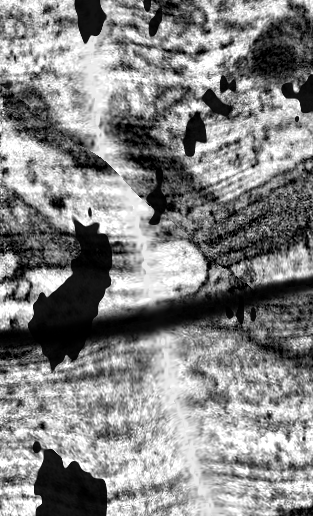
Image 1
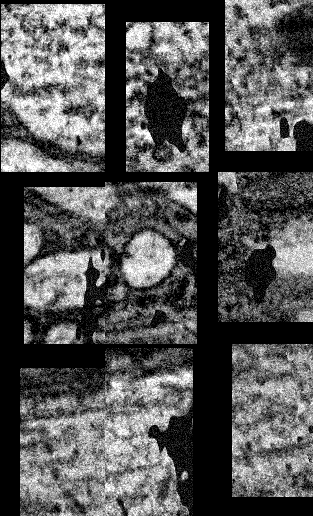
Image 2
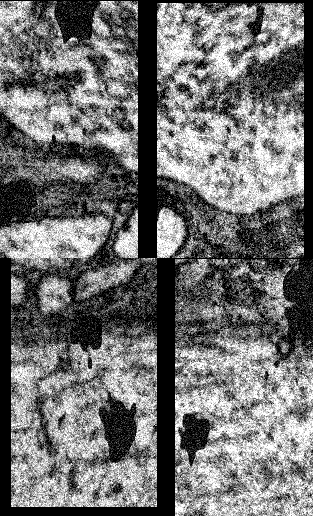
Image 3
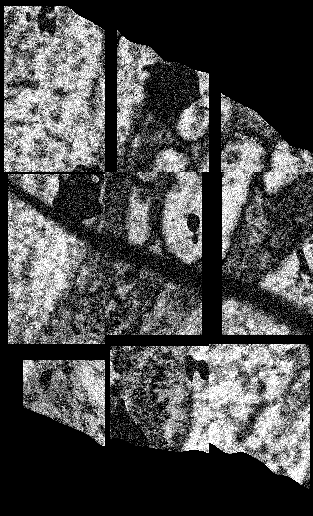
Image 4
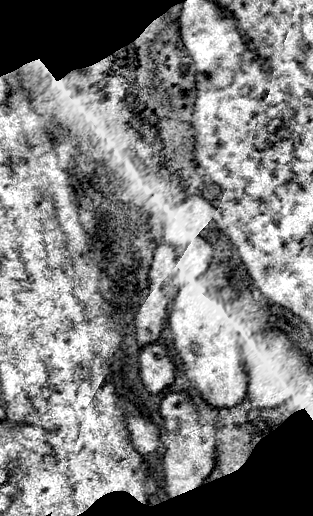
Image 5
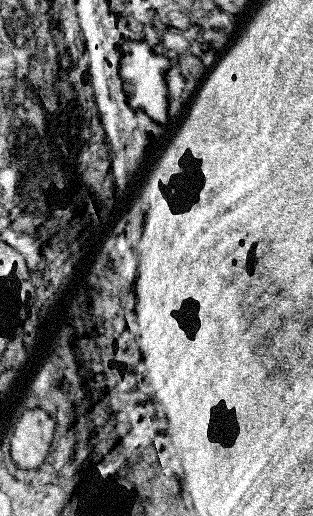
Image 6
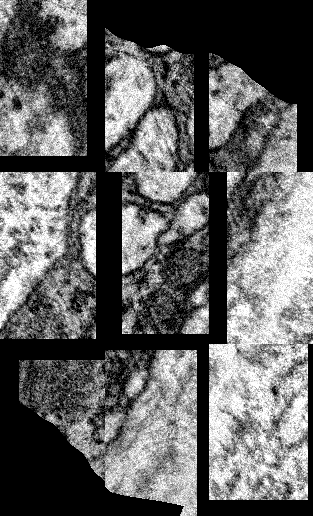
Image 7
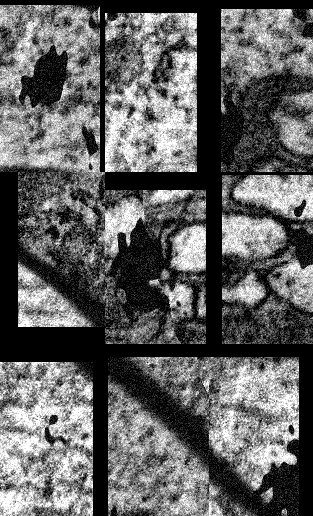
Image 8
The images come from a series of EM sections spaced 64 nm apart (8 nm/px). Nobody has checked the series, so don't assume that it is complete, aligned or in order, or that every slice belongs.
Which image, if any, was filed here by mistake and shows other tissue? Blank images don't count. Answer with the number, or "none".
6

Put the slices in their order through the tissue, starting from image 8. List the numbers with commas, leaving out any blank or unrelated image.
8, 7, 5, 4, 3, 2, 1

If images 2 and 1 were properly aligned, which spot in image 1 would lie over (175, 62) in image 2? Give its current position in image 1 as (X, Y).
(129, 14)

